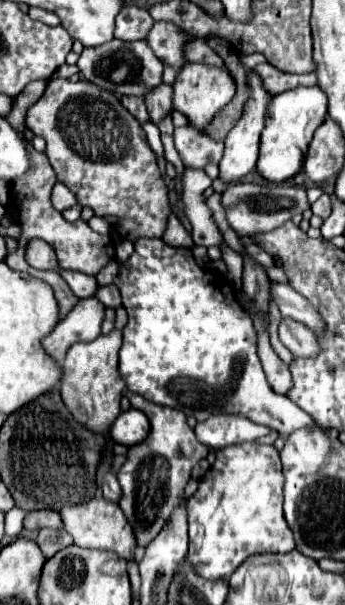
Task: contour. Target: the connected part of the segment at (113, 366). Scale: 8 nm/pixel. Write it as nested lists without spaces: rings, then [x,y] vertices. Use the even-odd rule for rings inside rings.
[[[114,329],[108,335],[100,335],[94,341],[88,343],[74,343],[68,353],[66,359],[62,363],[62,383],[60,383],[60,393],[62,393],[62,401],[66,405],[66,409],[72,413],[72,417],[84,425],[88,431],[92,433],[106,433],[110,429],[110,425],[114,423],[114,419],[120,415],[120,399],[122,399],[122,391],[126,387],[126,383],[122,381],[120,373],[118,373],[118,351],[122,345],[122,333],[118,329]]]

